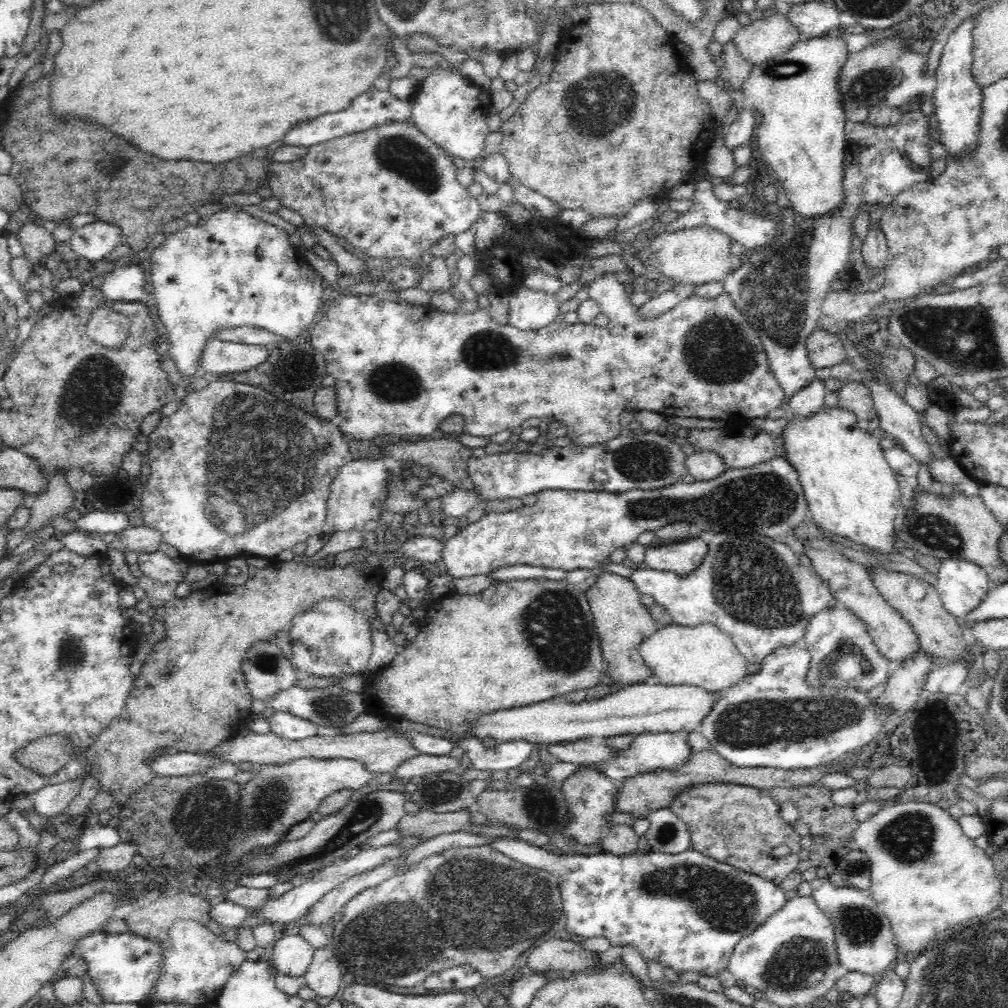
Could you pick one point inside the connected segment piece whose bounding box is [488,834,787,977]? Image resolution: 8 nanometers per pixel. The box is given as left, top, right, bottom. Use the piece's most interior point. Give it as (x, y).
(688, 911)

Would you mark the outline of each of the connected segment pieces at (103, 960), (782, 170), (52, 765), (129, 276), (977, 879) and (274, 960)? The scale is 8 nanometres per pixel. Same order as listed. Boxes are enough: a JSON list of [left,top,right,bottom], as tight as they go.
[[73,929,163,1007],[741,35,849,218],[14,737,73,777],[100,265,146,302],[853,800,1004,952],[268,930,314,978]]

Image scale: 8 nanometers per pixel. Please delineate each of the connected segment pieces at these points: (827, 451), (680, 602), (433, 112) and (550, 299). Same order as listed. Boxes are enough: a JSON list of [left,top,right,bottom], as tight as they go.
[[782,407,901,554],[629,531,832,665],[410,65,492,162],[508,286,562,330]]

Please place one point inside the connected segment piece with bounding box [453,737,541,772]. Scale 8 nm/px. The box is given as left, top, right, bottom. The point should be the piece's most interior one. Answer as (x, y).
(505, 755)

